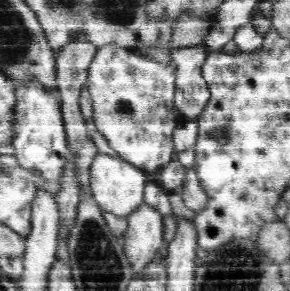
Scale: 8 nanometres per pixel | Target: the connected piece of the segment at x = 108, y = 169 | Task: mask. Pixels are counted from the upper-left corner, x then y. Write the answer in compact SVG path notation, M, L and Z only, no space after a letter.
M98 154L90 168L93 198L102 211L110 212L119 218L127 218L145 203L145 189L152 178L149 173L136 165L106 154Z

